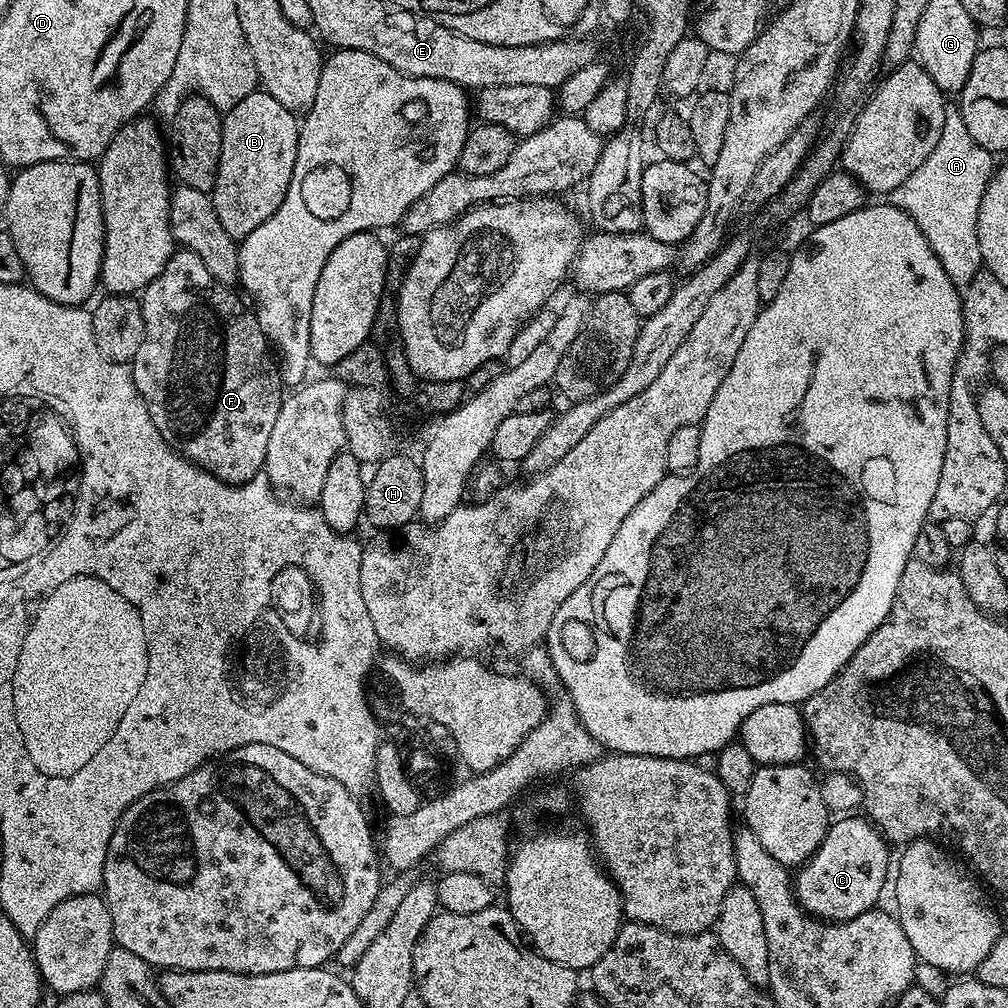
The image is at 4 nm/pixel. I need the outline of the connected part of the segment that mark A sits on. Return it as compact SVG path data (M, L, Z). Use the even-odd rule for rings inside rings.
M950 104L945 107L941 137L938 138L938 143L930 152L930 156L902 182L902 185L888 194L890 204L914 218L914 222L922 230L923 236L930 242L931 249L942 262L943 269L959 288L968 285L983 267L981 247L978 244L977 236L978 210L981 209L982 195L985 194L989 178L996 169L994 160L993 153L978 146L971 137L962 120L959 107Z

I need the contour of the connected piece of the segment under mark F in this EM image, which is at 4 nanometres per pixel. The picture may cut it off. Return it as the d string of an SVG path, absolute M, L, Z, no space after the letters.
M173 251L162 274L146 285L139 297L144 337L130 367L134 386L138 386L138 394L142 394L142 402L146 402L146 410L150 410L150 418L165 442L218 479L244 484L263 469L266 446L278 418L282 385L280 369L270 355L268 339L258 326L255 312L231 291L206 270L198 254Z

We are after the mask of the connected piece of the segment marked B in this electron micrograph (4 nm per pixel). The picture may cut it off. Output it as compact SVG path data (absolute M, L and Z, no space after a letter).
M255 90L250 95L242 98L234 107L225 111L222 116L222 150L220 161L216 167L216 181L212 187L210 197L218 219L228 235L237 242L244 239L266 218L270 218L282 206L282 198L286 198L286 190L290 186L290 178L294 174L294 162L298 154L298 134L300 125L297 113L286 110L278 98L269 92Z

